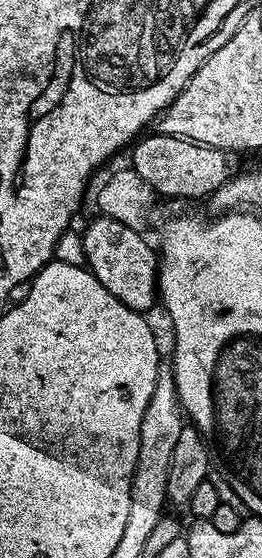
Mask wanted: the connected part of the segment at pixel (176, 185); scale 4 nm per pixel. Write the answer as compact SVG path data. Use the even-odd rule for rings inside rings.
M146 134L132 144L131 170L139 173L139 177L143 177L143 181L147 181L147 185L151 185L158 196L170 195L173 199L204 200L229 182L230 156L226 152L174 135L152 134Z

